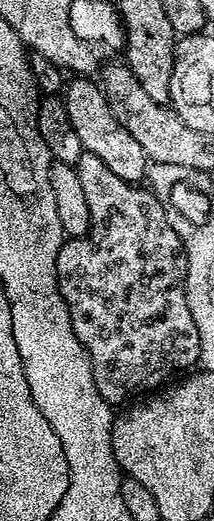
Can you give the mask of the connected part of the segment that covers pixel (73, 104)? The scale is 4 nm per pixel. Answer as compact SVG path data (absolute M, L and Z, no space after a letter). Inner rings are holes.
M74 77L65 84L64 102L68 109L68 121L72 121L72 129L76 129L76 137L80 137L80 145L83 152L88 155L100 157L116 177L135 185L141 184L148 175L148 160L144 149L116 121L112 109L108 109L108 101L104 97L101 86L97 82L93 83L90 77Z

